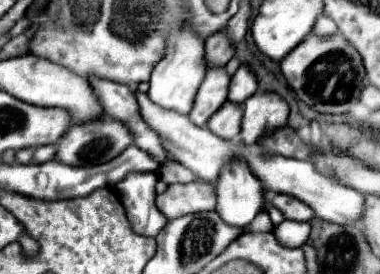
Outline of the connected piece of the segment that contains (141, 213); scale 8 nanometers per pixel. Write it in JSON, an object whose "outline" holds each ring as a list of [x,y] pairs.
{"outline":[[[130,173],[124,181],[114,185],[122,205],[126,207],[128,221],[138,235],[156,237],[168,223],[166,215],[154,205],[156,173]]]}

